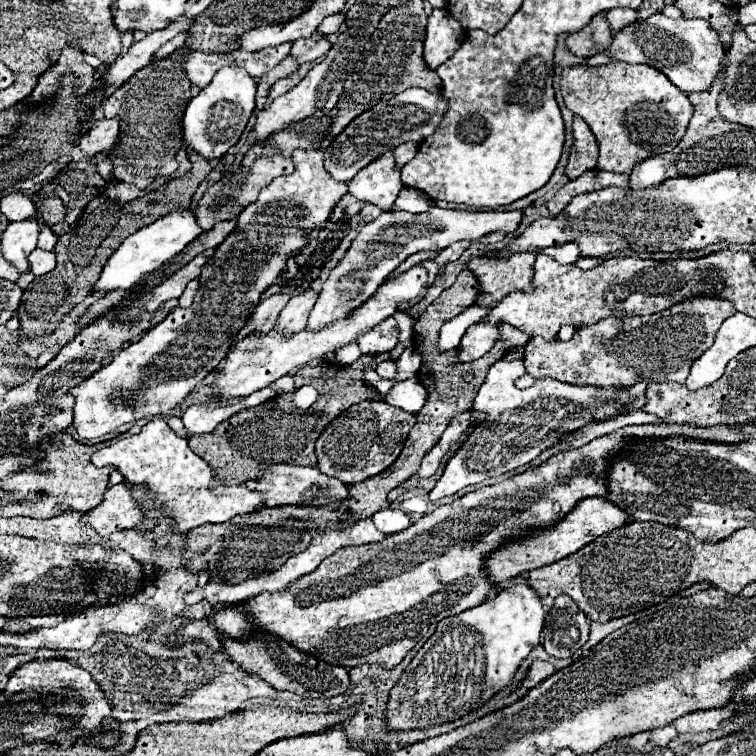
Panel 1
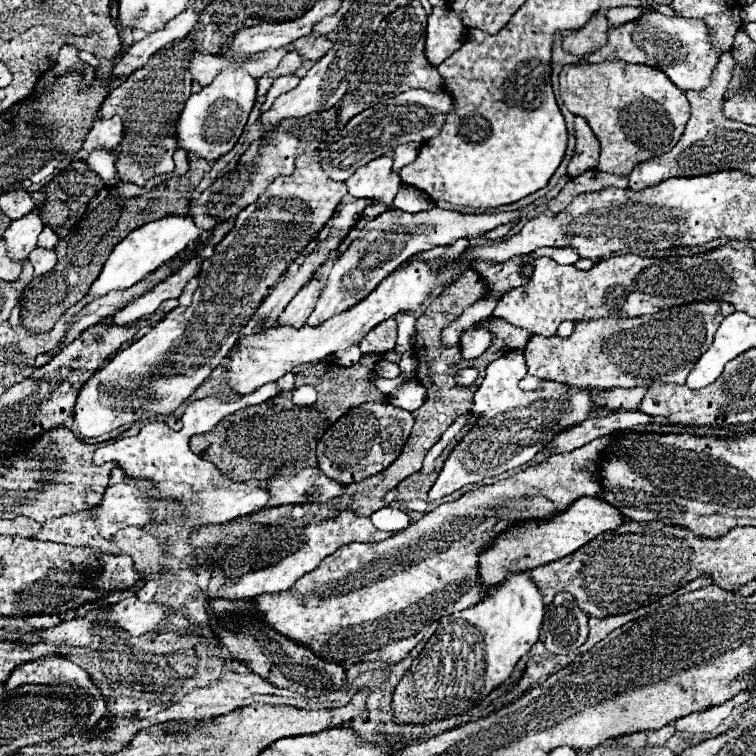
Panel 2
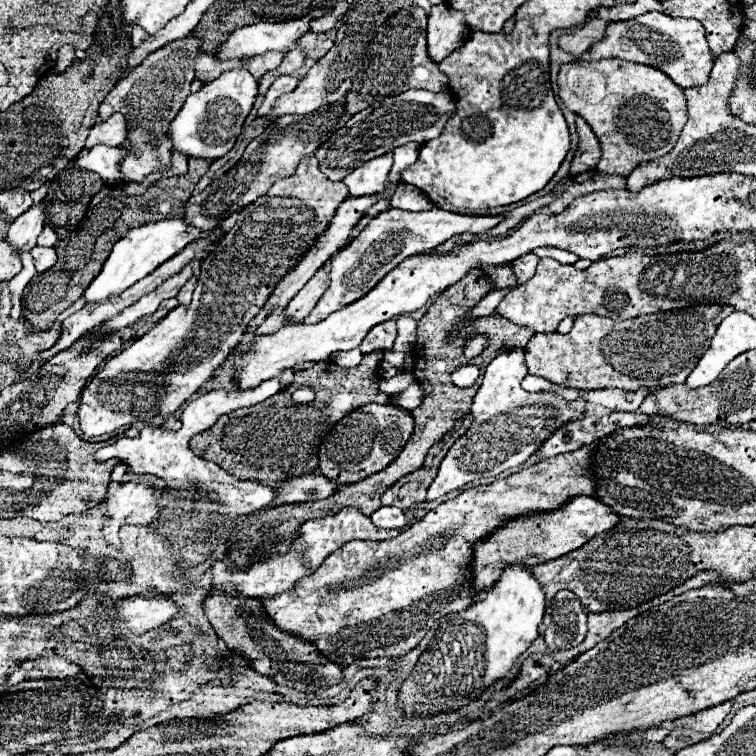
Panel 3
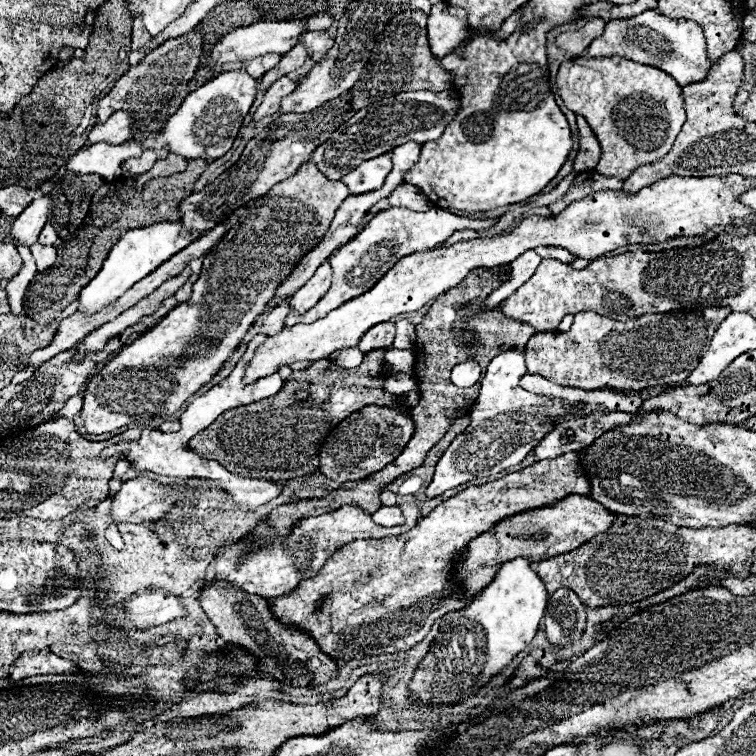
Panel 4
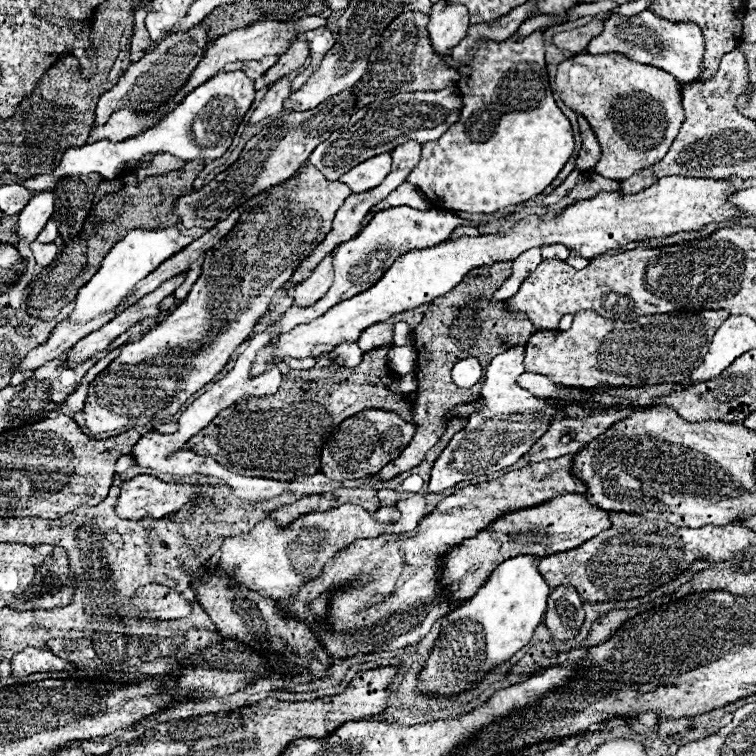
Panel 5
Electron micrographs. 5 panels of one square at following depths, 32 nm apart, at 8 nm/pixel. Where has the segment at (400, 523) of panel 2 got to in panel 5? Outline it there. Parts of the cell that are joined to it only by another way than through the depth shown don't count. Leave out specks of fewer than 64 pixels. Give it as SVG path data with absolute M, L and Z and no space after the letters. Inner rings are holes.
M382 506L374 514L374 518L382 520L382 524L392 524L392 522L398 522L398 510L390 510L390 506Z

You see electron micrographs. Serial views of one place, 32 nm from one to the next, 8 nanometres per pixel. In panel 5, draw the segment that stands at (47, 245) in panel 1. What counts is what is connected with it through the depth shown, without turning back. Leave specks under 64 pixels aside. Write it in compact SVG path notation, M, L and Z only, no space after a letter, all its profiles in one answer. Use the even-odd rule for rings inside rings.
M50 220L50 222L48 222L48 228L44 228L44 230L40 232L38 242L42 242L42 244L52 244L52 242L56 242L56 238L58 238L58 224L56 224L54 220Z

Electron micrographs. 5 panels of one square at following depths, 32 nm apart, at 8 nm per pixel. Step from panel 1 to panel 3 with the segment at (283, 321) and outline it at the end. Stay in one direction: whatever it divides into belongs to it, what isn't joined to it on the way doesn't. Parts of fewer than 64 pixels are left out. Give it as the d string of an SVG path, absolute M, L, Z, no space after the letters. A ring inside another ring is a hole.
M326 266L320 268L310 280L308 284L290 300L290 304L286 306L286 320L292 320L294 324L302 324L302 320L306 318L306 314L310 314L310 308L314 308L314 304L320 300L322 292L326 290L326 286L330 284Z

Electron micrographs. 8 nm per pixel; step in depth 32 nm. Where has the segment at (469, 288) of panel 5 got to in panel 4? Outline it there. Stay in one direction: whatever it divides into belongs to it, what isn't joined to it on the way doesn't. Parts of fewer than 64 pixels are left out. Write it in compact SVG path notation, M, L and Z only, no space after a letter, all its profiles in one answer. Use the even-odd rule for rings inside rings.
M500 266L470 270L466 274L466 278L458 286L446 290L442 296L438 296L434 300L434 304L428 308L428 312L422 318L422 322L416 326L414 378L416 378L416 382L418 382L418 386L422 390L422 396L420 396L420 404L416 408L412 408L412 412L410 412L412 420L416 422L416 432L414 432L412 440L406 444L406 448L402 450L402 454L394 462L390 462L386 468L376 472L374 476L368 476L366 480L358 482L354 488L338 488L338 490L332 490L326 498L300 500L300 502L278 506L266 518L262 518L260 524L268 522L274 528L274 532L286 534L286 532L290 532L290 528L294 528L294 524L298 524L298 520L302 520L306 516L320 516L322 512L330 512L334 508L342 508L342 504L354 504L354 506L360 506L364 512L374 514L382 506L380 504L380 492L384 490L384 486L392 484L402 474L422 466L428 450L438 440L442 440L442 436L450 430L452 422L458 416L462 416L460 408L470 408L474 398L478 396L480 384L474 384L472 388L458 388L450 380L452 368L456 364L462 364L462 362L468 360L466 352L468 352L470 344L474 340L482 342L480 348L474 354L474 360L484 370L490 364L490 360L494 356L498 356L498 352L506 352L510 348L524 348L526 342L530 340L530 336L534 336L534 332L536 332L528 324L522 324L522 322L506 318L498 308L494 308L490 312L484 312L484 314L476 314L476 310L480 308L484 298L500 286L498 270L500 270Z

